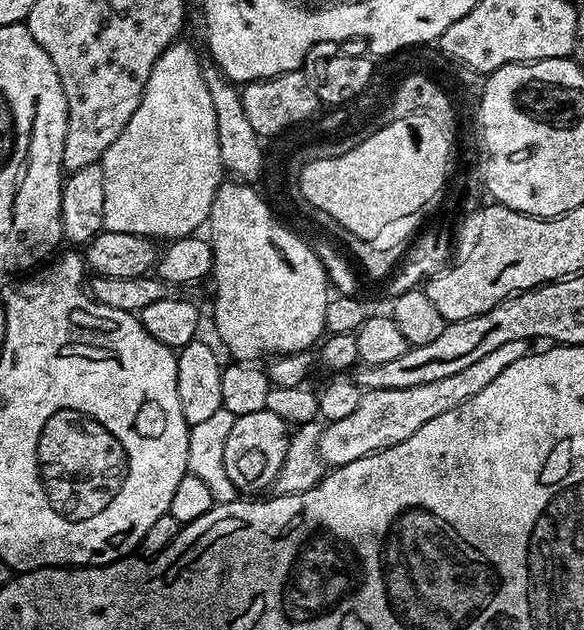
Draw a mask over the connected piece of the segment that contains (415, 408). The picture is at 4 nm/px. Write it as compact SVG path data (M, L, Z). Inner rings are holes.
M527 340L505 342L503 346L498 346L492 353L486 354L486 358L478 358L478 362L466 366L466 370L458 370L458 374L450 374L450 378L438 378L438 382L426 382L422 386L406 386L402 390L367 389L361 395L358 410L352 411L347 418L338 418L323 425L320 438L322 460L328 466L349 464L358 458L368 456L371 452L379 452L382 448L389 448L410 438L410 434L414 434L414 430L426 426L426 422L430 422L430 418L438 418L438 414L446 414L446 410L454 410L454 406L474 398L474 394L478 394L481 390L486 390L486 386L490 386L490 382L494 382L494 378L498 378L498 374L502 374L502 370L508 369L513 362L518 362L518 358L527 356L529 351L530 344Z

